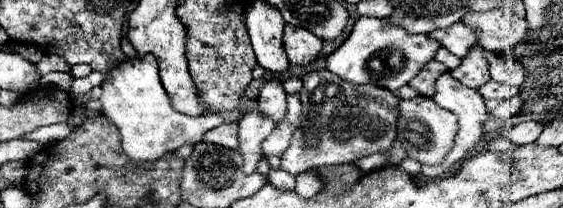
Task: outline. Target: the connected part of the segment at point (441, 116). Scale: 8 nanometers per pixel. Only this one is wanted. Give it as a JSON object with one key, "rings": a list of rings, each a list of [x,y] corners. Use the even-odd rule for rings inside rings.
{"rings":[[[414,97],[414,99],[408,99],[408,101],[400,101],[398,103],[398,137],[400,137],[400,143],[402,147],[406,149],[408,157],[420,161],[420,163],[428,163],[428,165],[436,165],[444,159],[444,155],[452,149],[454,145],[454,135],[458,131],[458,121],[456,121],[456,115],[438,107],[430,97]],[[408,121],[420,121],[422,125],[426,125],[428,133],[426,137],[422,137],[422,141],[410,141],[408,139]]]}

